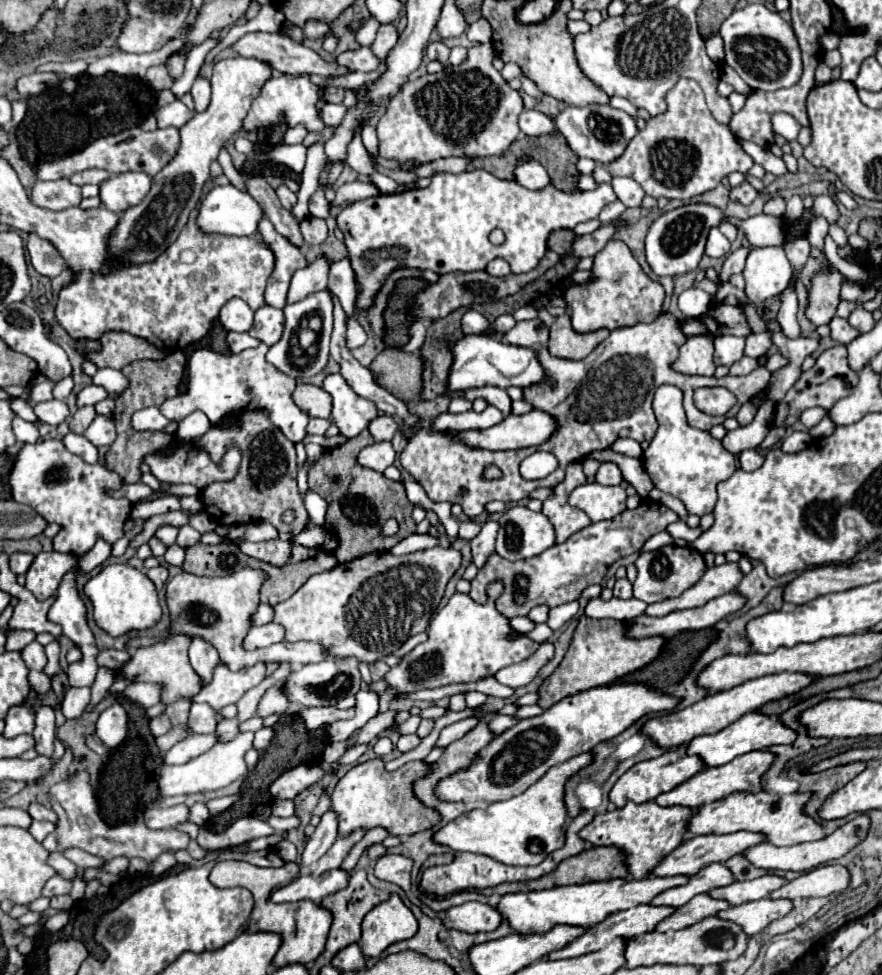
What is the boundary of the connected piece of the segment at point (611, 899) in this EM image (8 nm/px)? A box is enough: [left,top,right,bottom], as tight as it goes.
[496,876,688,934]

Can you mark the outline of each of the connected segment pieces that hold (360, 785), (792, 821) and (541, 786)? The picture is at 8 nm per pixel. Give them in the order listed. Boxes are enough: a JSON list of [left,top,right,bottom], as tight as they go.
[[332,758,440,836],[688,792,824,846],[432,752,592,866]]

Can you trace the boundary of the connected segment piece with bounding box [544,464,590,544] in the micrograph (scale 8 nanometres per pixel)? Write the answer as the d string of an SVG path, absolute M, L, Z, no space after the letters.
M570 464L564 482L560 482L554 488L552 496L544 500L544 514L550 518L550 522L556 528L556 542L558 544L568 540L574 532L578 532L590 524L590 518L584 512L580 512L568 504L570 492L580 484L586 484L582 464Z

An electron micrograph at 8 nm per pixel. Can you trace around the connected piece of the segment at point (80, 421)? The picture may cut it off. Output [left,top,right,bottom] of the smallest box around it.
[70,406,96,434]

